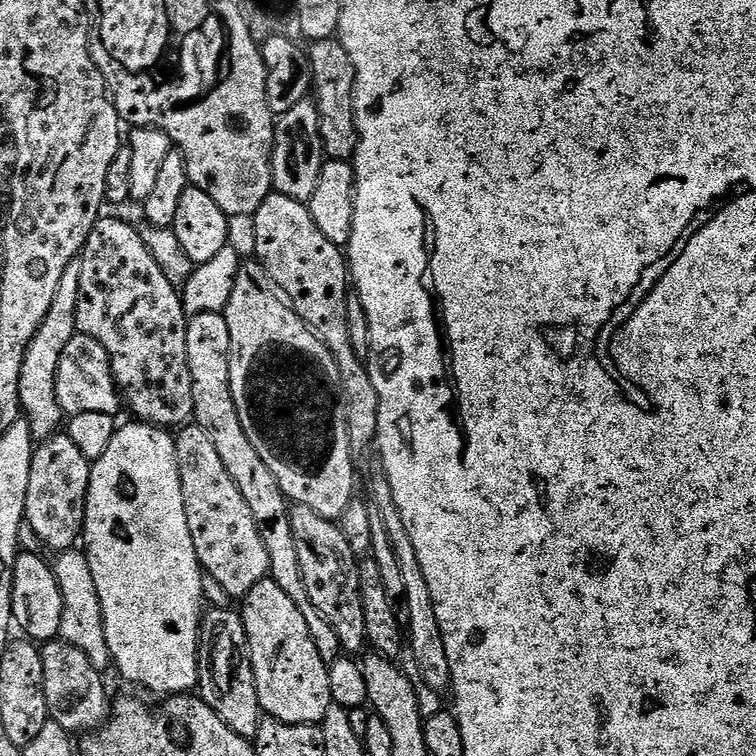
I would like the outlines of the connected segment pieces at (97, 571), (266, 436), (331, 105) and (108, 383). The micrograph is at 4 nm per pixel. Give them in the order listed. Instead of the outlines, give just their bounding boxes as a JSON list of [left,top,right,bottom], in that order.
[[82,423,206,698],[222,262,356,521],[308,39,356,161],[56,334,122,417]]

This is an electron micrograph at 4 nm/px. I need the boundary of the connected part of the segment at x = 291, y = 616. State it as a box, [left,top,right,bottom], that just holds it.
[239,578,333,725]

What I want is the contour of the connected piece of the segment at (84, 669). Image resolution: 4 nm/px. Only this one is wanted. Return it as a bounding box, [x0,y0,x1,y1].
[40,642,110,734]

